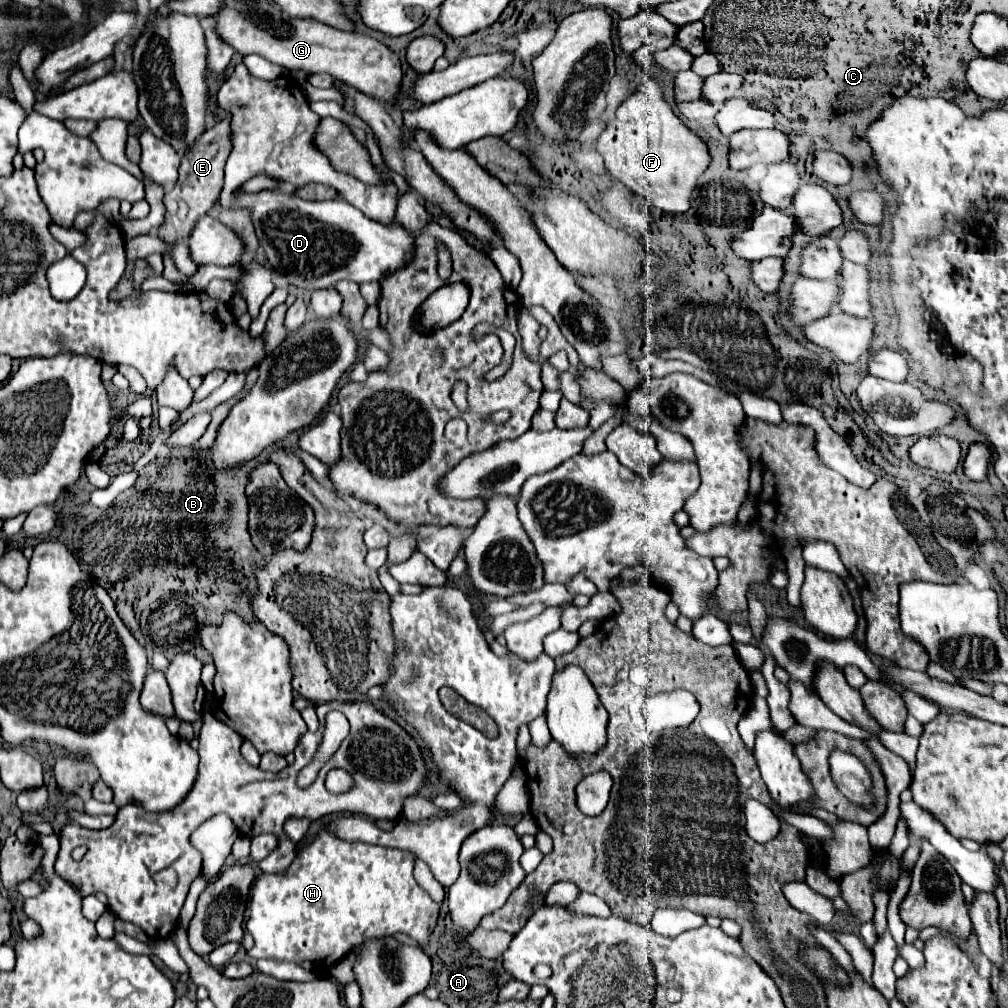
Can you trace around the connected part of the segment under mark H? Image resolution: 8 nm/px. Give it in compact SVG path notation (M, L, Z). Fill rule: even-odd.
M320 828L298 852L284 874L258 876L252 888L250 914L246 920L246 930L254 936L254 948L248 954L256 960L290 960L310 968L316 976L326 976L328 970L338 960L342 960L342 956L346 956L364 940L384 938L390 932L402 932L426 944L436 926L440 906L414 880L414 860L416 856L410 850L372 846L366 842L348 842L334 836L326 828Z

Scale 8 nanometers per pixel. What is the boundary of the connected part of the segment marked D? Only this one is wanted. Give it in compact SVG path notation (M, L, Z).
M264 190L258 194L242 194L236 198L236 204L240 208L252 210L258 240L264 246L272 268L286 276L288 282L300 290L312 292L318 288L330 288L338 280L354 280L358 284L380 282L382 276L402 268L402 264L410 264L410 248L414 248L414 234L410 230L406 230L398 220L390 224L378 224L378 220L370 220L352 204L344 204L342 198L308 202L286 190Z

